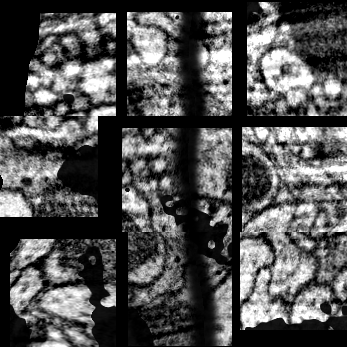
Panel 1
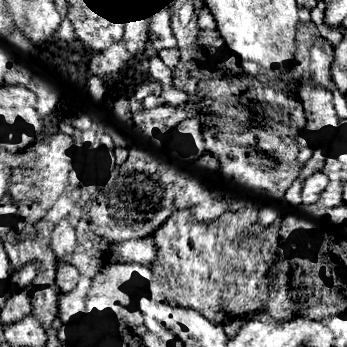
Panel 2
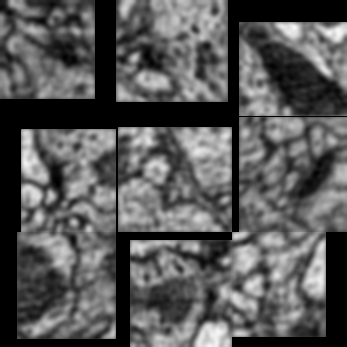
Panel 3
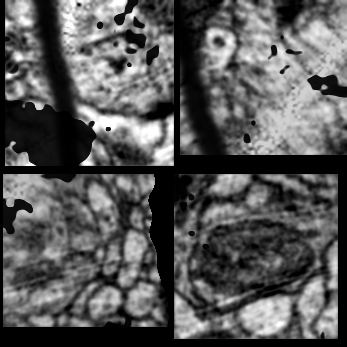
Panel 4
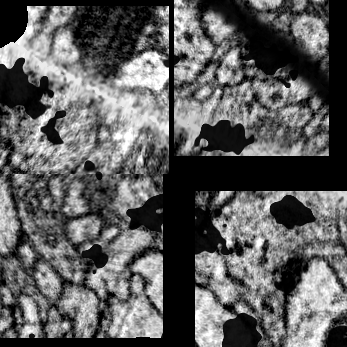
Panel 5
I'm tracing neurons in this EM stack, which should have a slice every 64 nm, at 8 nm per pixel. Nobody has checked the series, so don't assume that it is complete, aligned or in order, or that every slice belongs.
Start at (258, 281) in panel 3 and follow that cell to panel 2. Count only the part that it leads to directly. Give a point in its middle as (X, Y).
(63, 238)

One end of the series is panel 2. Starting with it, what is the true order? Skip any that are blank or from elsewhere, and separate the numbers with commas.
2, 4, 5, 1, 3

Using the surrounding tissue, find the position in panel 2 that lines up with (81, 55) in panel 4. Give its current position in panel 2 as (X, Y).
(154, 237)

